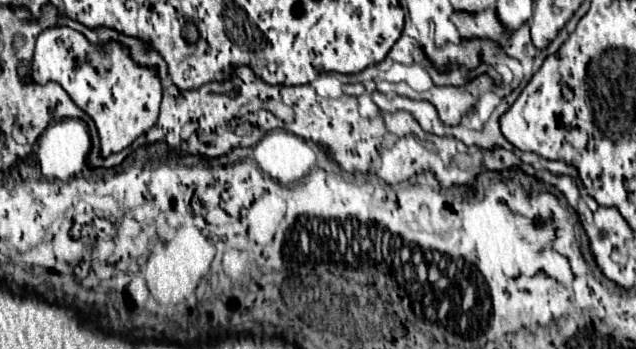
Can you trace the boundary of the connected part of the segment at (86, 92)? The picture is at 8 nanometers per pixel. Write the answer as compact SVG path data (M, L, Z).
M51 27L37 37L33 57L27 67L21 67L21 71L37 85L55 81L65 87L75 105L95 121L101 141L101 157L123 151L157 121L161 103L161 83L157 73L153 67L135 65L119 43L97 47L69 27Z

